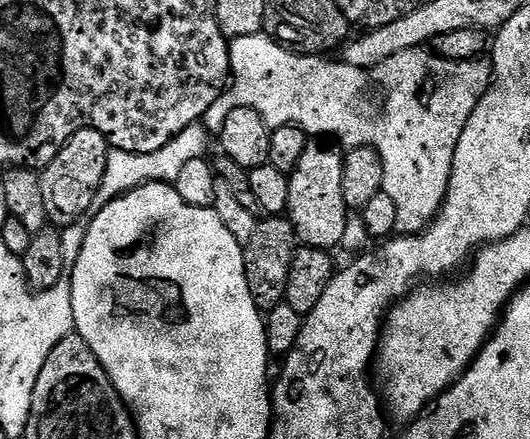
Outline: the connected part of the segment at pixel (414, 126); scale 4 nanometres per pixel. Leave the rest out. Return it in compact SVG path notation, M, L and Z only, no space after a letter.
M266 34L237 38L230 41L228 48L231 70L228 84L217 101L209 106L209 110L203 115L202 123L190 124L181 134L175 135L161 150L154 151L153 154L108 151L105 176L101 178L95 195L96 209L104 208L118 196L124 196L126 192L132 192L143 184L173 184L186 163L193 158L205 158L208 155L209 136L203 127L206 126L211 134L217 134L229 113L247 108L261 113L263 121L270 128L296 124L308 134L322 134L324 137L334 138L347 150L374 148L383 163L382 192L389 194L389 198L393 198L393 203L397 206L396 229L403 234L418 234L434 220L447 196L449 178L453 170L453 154L457 150L461 130L465 130L469 114L473 114L477 102L493 83L490 63L479 60L446 60L443 56L436 56L434 51L421 47L393 54L393 58L385 58L385 62L372 68L358 68L344 64L339 58L324 58L319 54L304 56L292 52L289 48L282 48Z

